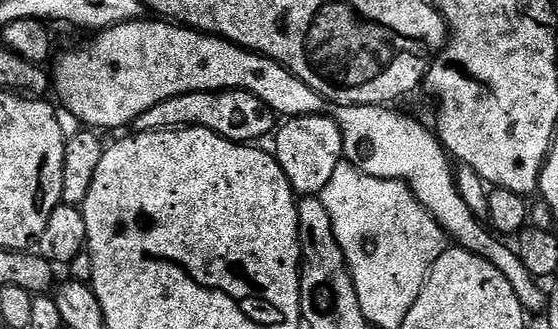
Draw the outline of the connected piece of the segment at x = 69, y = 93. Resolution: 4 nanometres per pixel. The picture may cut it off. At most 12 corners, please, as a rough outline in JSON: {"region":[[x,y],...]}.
{"region":[[167,20],[98,31],[53,90],[79,124],[130,127],[173,96],[323,97],[280,62]]}

